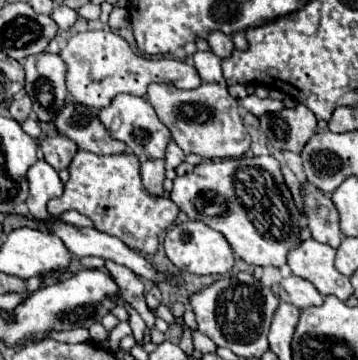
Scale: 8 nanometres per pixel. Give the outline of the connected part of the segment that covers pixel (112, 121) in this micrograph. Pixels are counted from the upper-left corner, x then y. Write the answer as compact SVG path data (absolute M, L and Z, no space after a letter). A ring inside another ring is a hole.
M118 95L110 107L104 107L100 109L100 121L104 123L104 127L108 129L108 133L114 137L114 139L120 139L126 143L128 151L134 153L140 161L148 161L148 159L164 159L166 155L166 147L168 143L172 141L172 135L170 135L170 129L156 117L156 111L154 107L142 99L142 97L136 97L136 95Z

